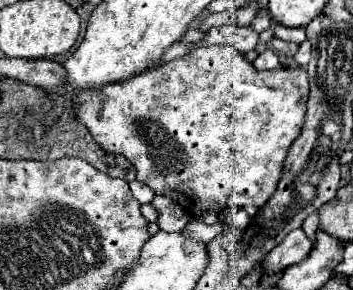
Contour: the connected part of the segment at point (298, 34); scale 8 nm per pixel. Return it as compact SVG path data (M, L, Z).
M272 25L270 27L274 37L286 41L286 43L302 43L306 41L306 33L304 33L304 27L298 27L298 29L288 29L288 27L278 27L278 25Z

